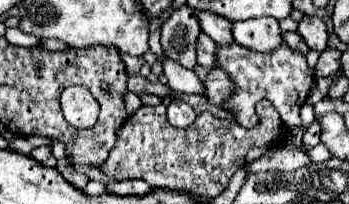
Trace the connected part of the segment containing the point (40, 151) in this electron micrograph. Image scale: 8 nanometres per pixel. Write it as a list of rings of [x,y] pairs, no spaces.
[[[40,146],[40,148],[32,150],[30,156],[44,166],[56,166],[56,158],[52,156],[52,146]]]

